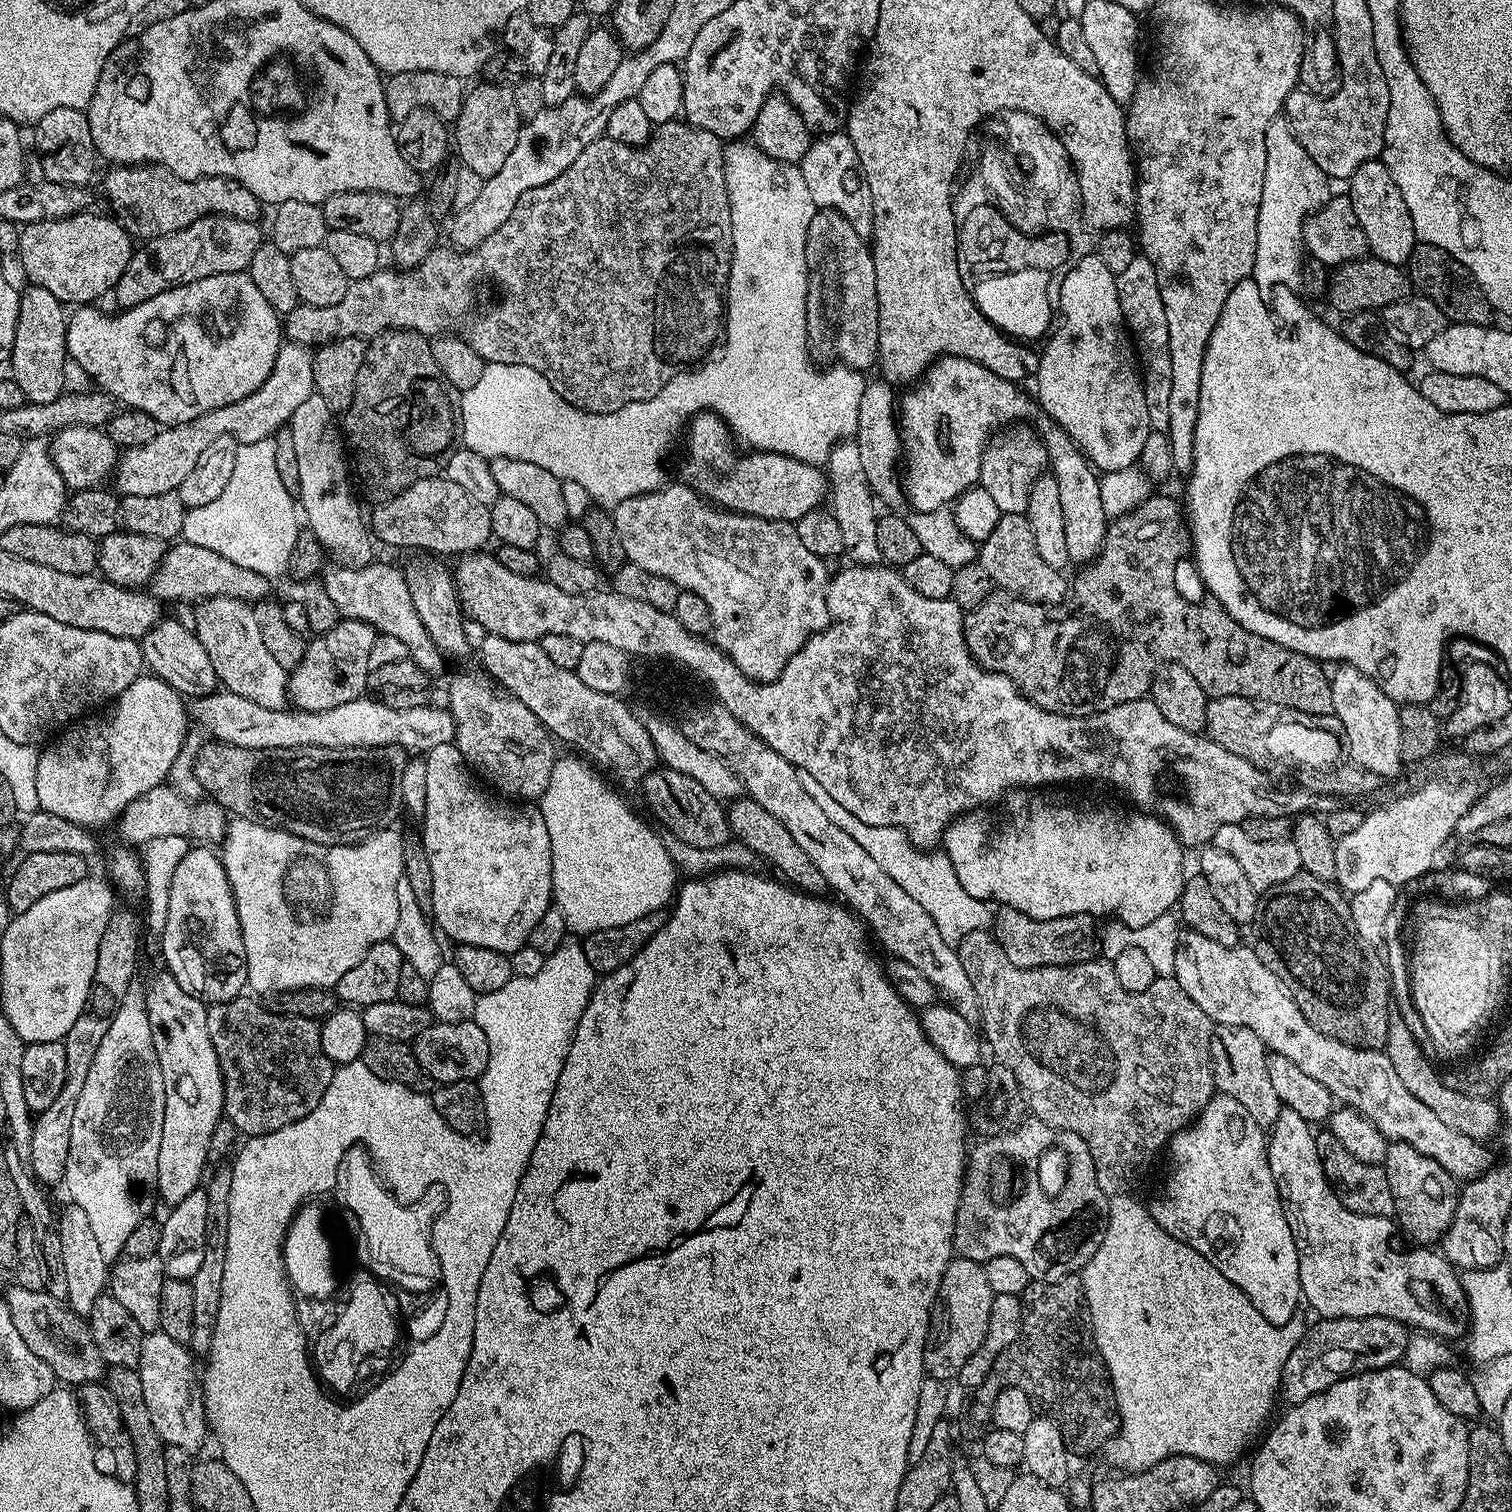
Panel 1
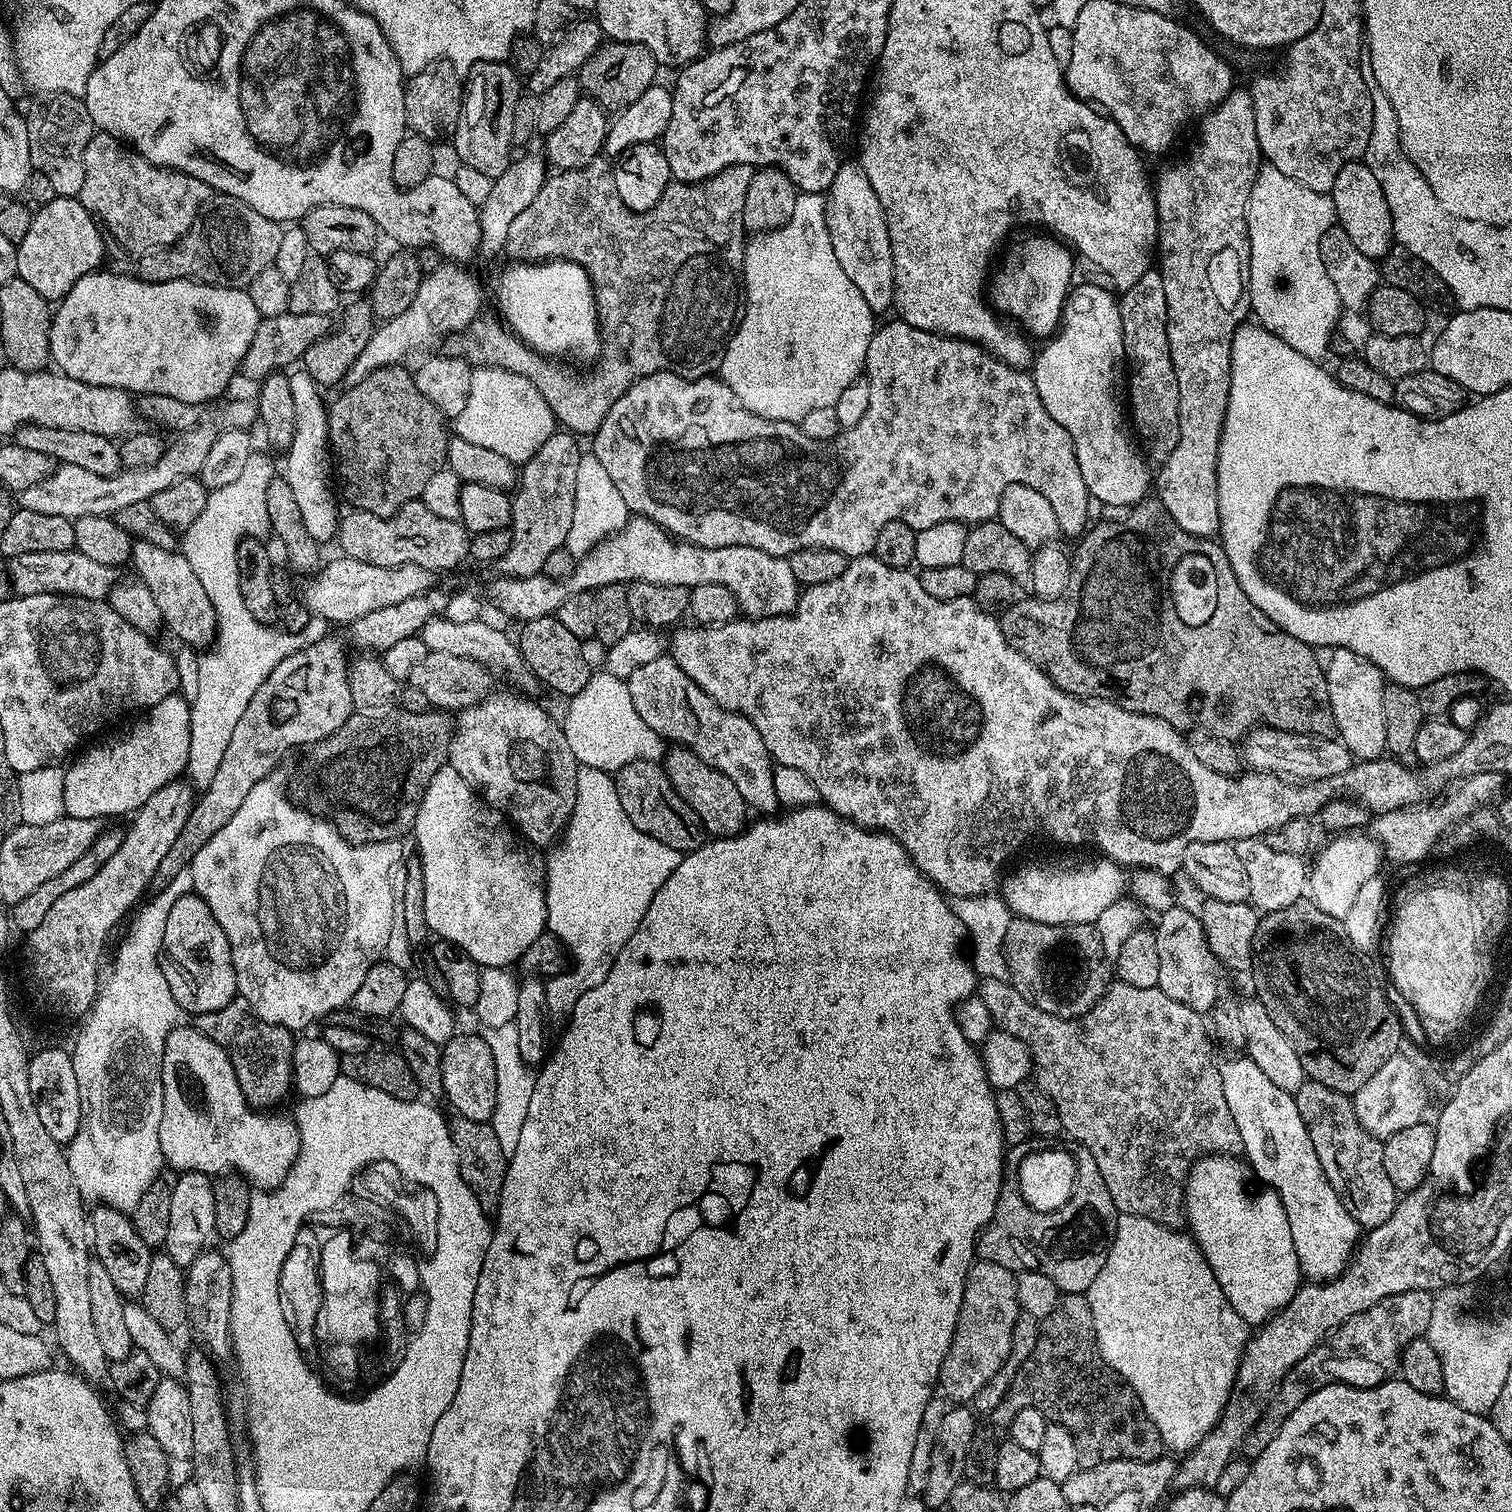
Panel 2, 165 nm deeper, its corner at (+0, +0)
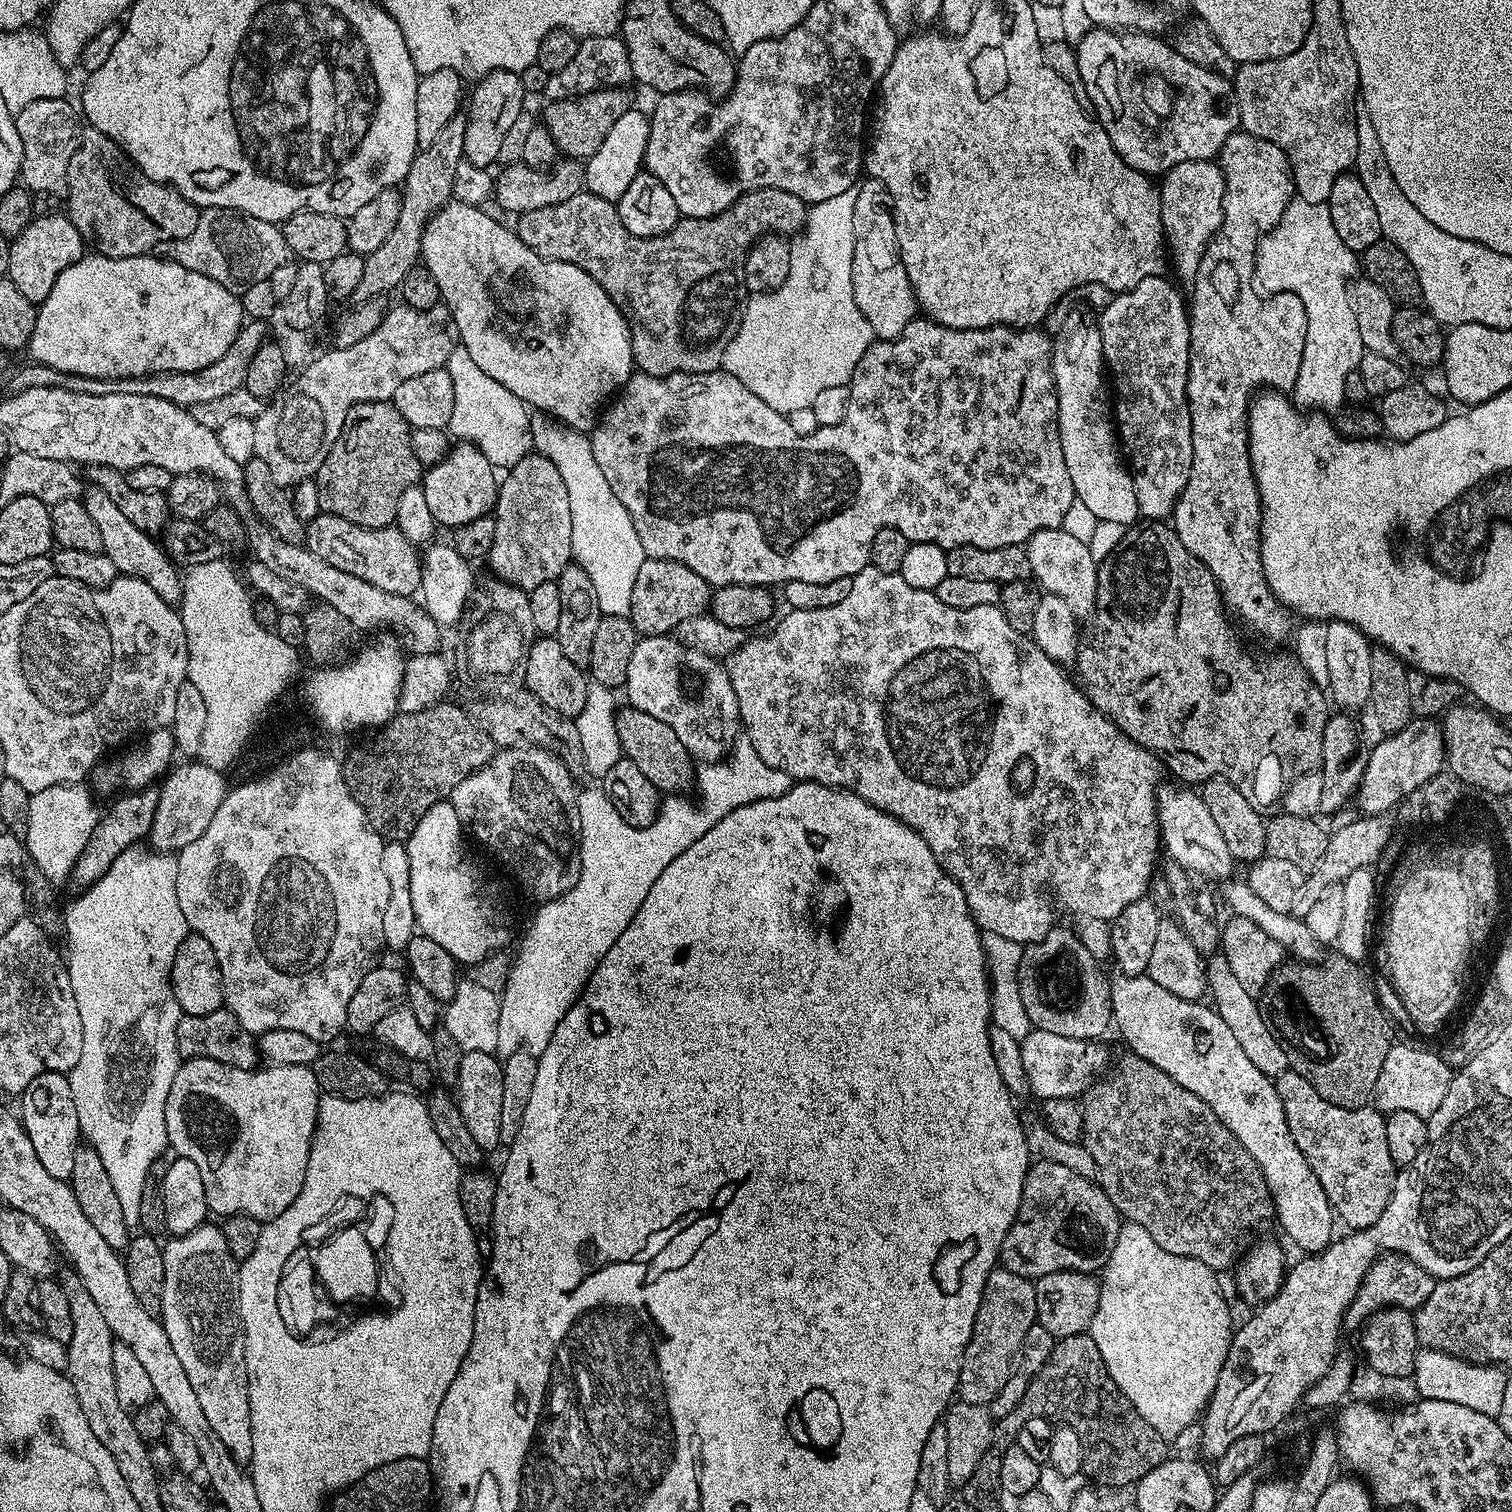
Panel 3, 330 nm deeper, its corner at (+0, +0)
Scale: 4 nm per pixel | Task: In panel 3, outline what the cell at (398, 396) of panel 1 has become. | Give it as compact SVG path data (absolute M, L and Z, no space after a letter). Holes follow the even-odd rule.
M387 400L362 402L353 406L346 414L346 422L342 422L338 438L328 447L324 465L314 477L321 509L338 518L346 518L346 522L354 522L354 526L393 527L402 494L417 487L422 480L422 465L412 449L412 435L413 429L409 428L406 418L402 418L395 404Z

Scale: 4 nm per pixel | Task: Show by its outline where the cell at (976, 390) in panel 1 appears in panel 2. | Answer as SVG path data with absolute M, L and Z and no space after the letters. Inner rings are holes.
M892 318L889 324L881 323L870 338L862 376L870 386L870 403L866 406L866 414L853 428L843 429L833 440L815 440L795 423L754 416L746 406L742 406L734 390L730 390L730 386L726 386L724 381L715 375L701 376L699 380L687 380L669 372L650 374L634 382L634 386L630 386L630 390L626 390L626 394L622 394L622 398L618 398L618 402L610 406L610 414L602 418L602 426L598 426L598 430L591 437L590 452L596 456L598 462L602 462L603 469L610 474L610 479L614 482L615 489L622 494L629 513L654 521L669 536L698 548L748 546L771 556L785 558L807 548L825 548L849 558L866 556L872 552L878 530L882 530L886 522L901 520L917 533L930 526L938 526L939 523L958 522L965 526L975 526L995 520L1000 515L1000 495L1011 484L1025 484L1038 490L1038 494L1042 494L1042 498L1050 502L1054 518L1058 518L1061 533L1065 537L1083 537L1090 524L1090 497L1086 482L1082 478L1082 470L1078 470L1076 447L1070 434L1066 434L1066 430L1062 430L1062 426L1058 426L1058 422L1050 418L1050 410L1042 406L1036 383L1025 369L1006 366L1006 362L994 358L987 350L979 348L969 340L939 336L937 332L918 330L904 320Z

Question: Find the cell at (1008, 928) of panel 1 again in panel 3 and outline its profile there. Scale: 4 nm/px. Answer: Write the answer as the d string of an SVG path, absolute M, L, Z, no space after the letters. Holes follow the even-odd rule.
M1061 926L1052 927L1052 929L1050 929L1050 931L1048 931L1048 933L1046 933L1043 937L1041 937L1040 940L1035 940L1034 943L1027 945L1027 947L1025 947L1024 953L1022 954L1022 962L1018 966L1018 990L1022 994L1022 1006L1026 1006L1026 1014L1029 1015L1030 1022L1032 1023L1033 1028L1041 1028L1042 1030L1050 1030L1050 1034L1062 1034L1066 1038L1074 1038L1075 1040L1086 1040L1089 1042L1096 1042L1096 1041L1099 1041L1098 1039L1099 1036L1102 1035L1103 1032L1107 1030L1108 1024L1110 1028L1110 1021L1112 1020L1112 986L1111 986L1109 977L1107 975L1104 977L1104 972L1102 969L1100 969L1102 968L1101 961L1096 960L1094 958L1094 954L1090 954L1090 950L1086 950L1086 946L1080 941L1079 935L1077 935L1077 933L1073 931L1073 929L1071 932L1071 930L1068 928L1060 928L1060 927Z

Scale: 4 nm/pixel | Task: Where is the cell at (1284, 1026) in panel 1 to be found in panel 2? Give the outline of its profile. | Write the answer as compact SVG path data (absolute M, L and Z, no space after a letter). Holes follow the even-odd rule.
M1173 906L1166 909L1165 912L1159 913L1160 920L1154 925L1156 933L1156 941L1158 942L1158 986L1170 998L1174 998L1174 1002L1180 1002L1186 1006L1190 1006L1195 1012L1201 1014L1211 1013L1217 1000L1218 984L1222 980L1222 965L1216 959L1208 948L1208 943L1204 937L1202 930L1202 922L1199 915L1195 911L1187 912L1184 908Z

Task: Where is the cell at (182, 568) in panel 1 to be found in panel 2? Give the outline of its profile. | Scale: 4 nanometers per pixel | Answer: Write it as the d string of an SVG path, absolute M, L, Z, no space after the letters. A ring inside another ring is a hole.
M42 550L39 554L18 554L7 561L6 571L11 591L16 596L58 594L87 600L107 601L110 590L118 583L117 569L93 562L86 554L70 550Z

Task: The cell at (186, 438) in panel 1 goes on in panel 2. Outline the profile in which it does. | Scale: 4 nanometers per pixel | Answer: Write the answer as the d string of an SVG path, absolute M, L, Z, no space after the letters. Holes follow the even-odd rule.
M251 399L232 400L220 412L220 425L211 424L205 418L192 428L179 433L173 444L165 447L162 458L154 462L154 466L145 468L124 468L112 476L90 474L90 470L82 470L82 466L60 464L53 467L52 473L42 482L34 482L26 490L18 493L19 507L26 510L38 510L38 514L58 514L67 520L77 520L79 516L111 516L118 510L130 506L134 502L151 501L158 490L166 490L166 486L174 486L174 482L182 482L182 478L196 476L202 470L202 462L206 462L206 454L210 454L210 446L214 446L214 438L222 429L251 429L257 423L256 405Z

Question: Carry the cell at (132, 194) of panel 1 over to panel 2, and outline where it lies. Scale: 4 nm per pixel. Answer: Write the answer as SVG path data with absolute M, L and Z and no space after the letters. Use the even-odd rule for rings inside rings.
M93 131L84 155L86 178L82 178L82 190L79 199L86 210L95 215L101 229L112 236L128 252L143 254L155 252L158 248L169 248L177 244L190 230L194 218L210 198L210 189L206 182L194 178L185 172L176 172L172 168L159 168L151 164L144 156L139 156L127 144L120 143L110 134Z

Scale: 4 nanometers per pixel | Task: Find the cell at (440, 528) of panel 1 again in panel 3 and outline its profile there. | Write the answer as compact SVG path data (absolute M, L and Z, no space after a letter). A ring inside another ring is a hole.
M321 514L307 521L306 546L318 554L322 562L330 562L330 566L338 566L338 570L346 570L346 574L354 574L354 578L378 586L378 590L410 597L415 597L420 591L421 549L395 526L363 528L354 526L354 522L346 522L346 518Z

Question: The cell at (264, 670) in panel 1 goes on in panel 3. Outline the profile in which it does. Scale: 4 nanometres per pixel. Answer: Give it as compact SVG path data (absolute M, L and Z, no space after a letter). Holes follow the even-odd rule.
M92 486L89 489L82 496L84 508L88 516L94 518L94 526L98 526L98 534L102 534L103 553L110 558L110 562L114 562L117 573L146 582L150 590L162 598L162 602L179 605L182 576L168 553L157 541L156 544L152 541L155 539L149 533L138 530L138 526L134 526L134 522L130 522L130 518L126 518L126 514L122 514L122 510L118 510L118 506L114 506L114 502L110 502L110 497L102 494L100 488Z

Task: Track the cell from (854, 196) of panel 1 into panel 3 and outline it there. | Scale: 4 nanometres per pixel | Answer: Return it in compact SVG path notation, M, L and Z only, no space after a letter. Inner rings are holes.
M868 178L856 188L852 281L854 302L858 302L858 310L862 310L866 322L870 322L875 339L898 338L908 323L917 319L916 295L910 286L910 278L906 278L906 266L902 266L896 223L880 180Z

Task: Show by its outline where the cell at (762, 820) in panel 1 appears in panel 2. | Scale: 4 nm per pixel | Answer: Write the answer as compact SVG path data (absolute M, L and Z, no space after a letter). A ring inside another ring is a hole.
M683 746L669 747L664 753L662 767L670 778L670 786L674 786L674 790L678 790L686 806L690 806L694 814L698 814L705 833L709 837L737 836L739 832L744 831L750 820L748 817L750 809L748 803L742 798L742 794L738 794L738 786L734 786L734 782L730 782L726 774L714 770L714 766L702 762L698 754L694 754L689 748Z

